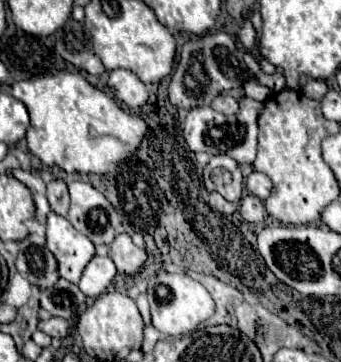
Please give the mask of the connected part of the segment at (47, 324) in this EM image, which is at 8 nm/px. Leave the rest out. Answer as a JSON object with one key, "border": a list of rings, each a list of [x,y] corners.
{"border":[[[51,317],[47,321],[39,321],[39,329],[45,331],[47,335],[51,335],[51,337],[63,339],[67,335],[67,331],[69,331],[69,321],[61,319],[61,317]]]}

